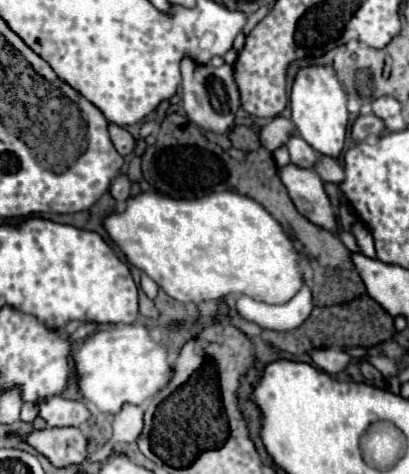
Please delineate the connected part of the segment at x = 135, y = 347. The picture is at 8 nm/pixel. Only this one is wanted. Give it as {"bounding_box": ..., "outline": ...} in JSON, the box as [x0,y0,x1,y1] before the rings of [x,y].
{"bounding_box":[73,324,171,414],"outline":[[[117,324],[113,328],[97,330],[79,346],[73,360],[81,398],[93,402],[97,410],[105,414],[117,414],[125,402],[141,404],[155,396],[171,376],[167,350],[139,324]]]}

